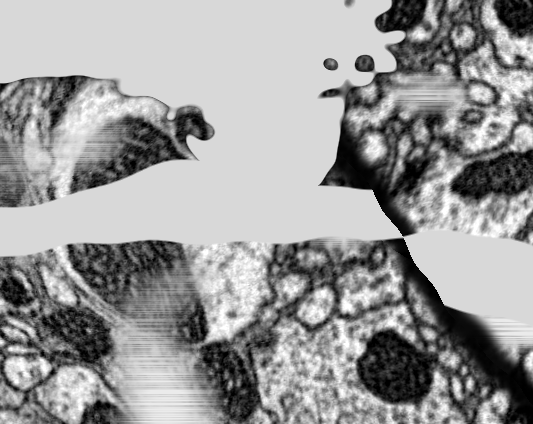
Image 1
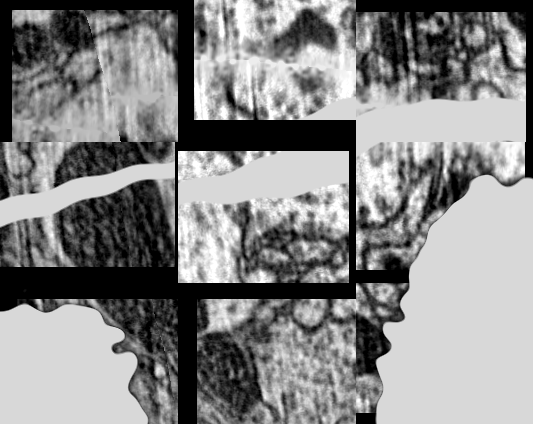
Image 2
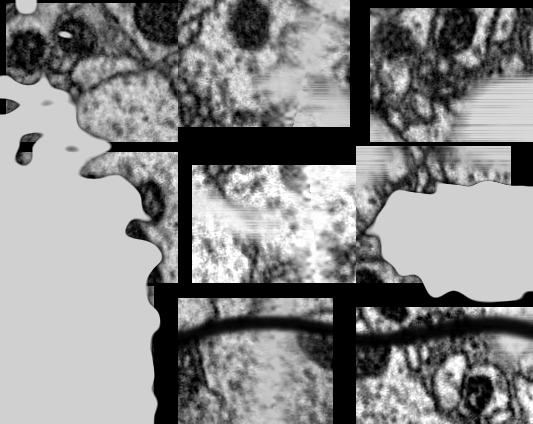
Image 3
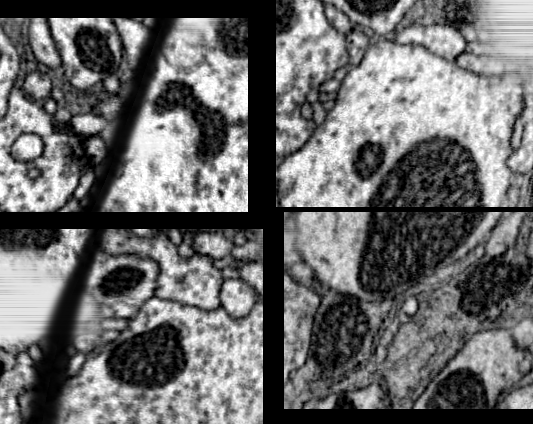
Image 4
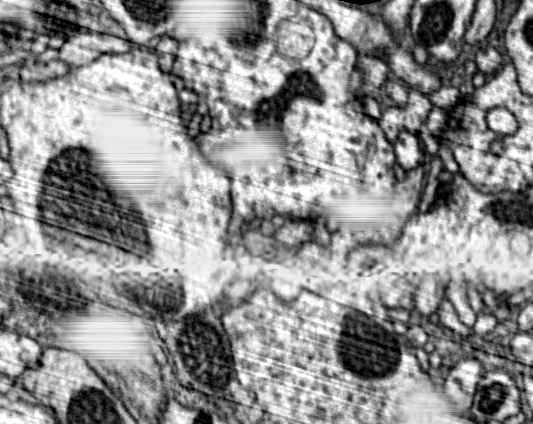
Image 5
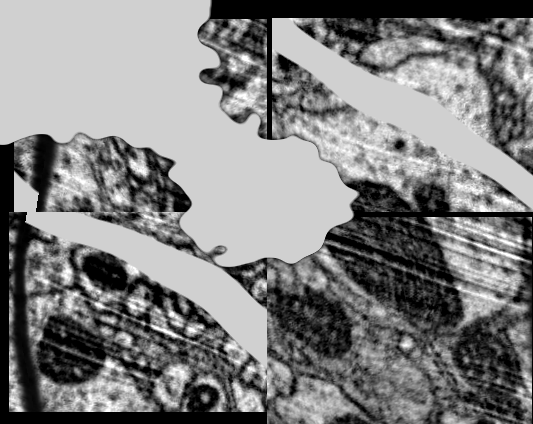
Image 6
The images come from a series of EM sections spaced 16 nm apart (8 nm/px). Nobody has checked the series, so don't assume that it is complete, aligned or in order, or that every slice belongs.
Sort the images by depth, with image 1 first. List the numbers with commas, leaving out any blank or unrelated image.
1, 2, 3, 4, 5, 6

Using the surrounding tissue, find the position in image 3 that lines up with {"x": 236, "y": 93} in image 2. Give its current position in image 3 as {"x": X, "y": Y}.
{"x": 227, "y": 191}

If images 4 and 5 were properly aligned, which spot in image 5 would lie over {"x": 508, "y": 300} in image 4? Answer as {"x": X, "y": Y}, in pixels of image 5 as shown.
{"x": 43, "y": 318}

